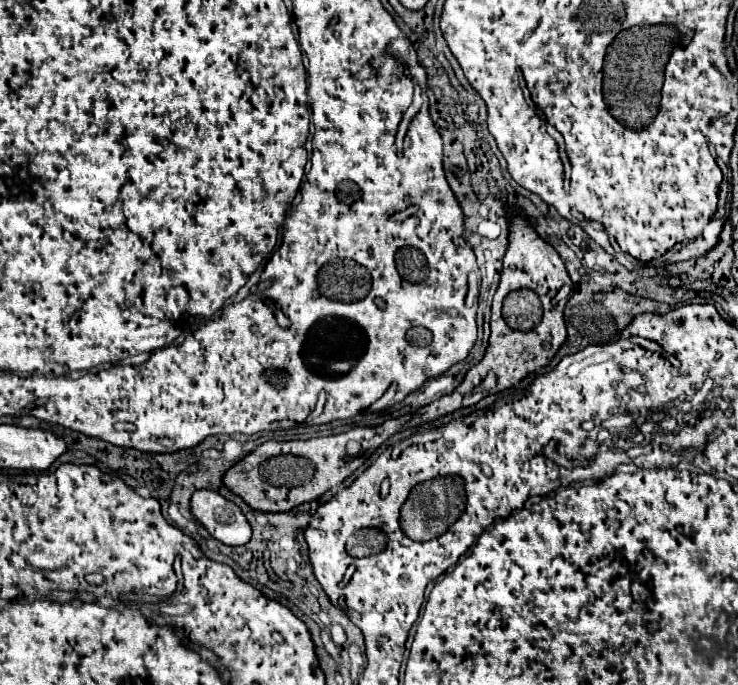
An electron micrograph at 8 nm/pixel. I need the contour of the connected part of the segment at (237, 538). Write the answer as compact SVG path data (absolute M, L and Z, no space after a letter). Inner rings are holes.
M196 491L192 495L192 513L212 537L226 545L244 545L252 537L252 527L242 509L216 491Z

